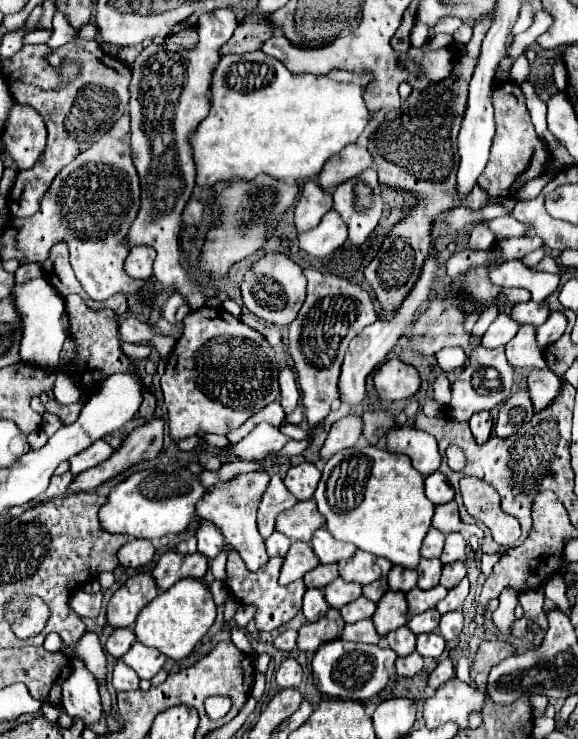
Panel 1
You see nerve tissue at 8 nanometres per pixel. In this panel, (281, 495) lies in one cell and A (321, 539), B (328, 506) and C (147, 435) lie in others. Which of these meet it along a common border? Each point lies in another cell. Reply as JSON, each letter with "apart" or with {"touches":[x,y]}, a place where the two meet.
{"A":"apart","B":"apart","C":"apart"}

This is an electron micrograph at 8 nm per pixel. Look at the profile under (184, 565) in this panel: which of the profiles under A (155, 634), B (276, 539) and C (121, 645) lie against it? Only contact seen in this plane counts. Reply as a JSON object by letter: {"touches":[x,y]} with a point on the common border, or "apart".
{"A":{"touches":[183,578]},"B":"apart","C":"apart"}

